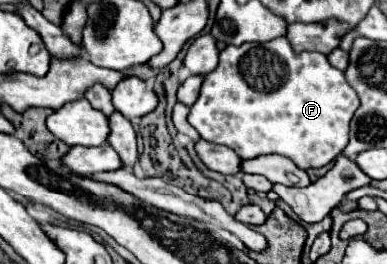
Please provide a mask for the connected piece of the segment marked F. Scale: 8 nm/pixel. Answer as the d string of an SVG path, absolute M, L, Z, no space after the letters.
M278 37L278 39L268 41L268 43L244 43L244 45L240 45L240 47L228 45L228 47L220 53L220 63L218 63L218 67L204 77L200 97L198 97L198 101L192 105L190 115L188 115L188 121L190 121L190 125L200 133L200 137L202 137L204 141L210 141L210 143L214 143L214 145L230 147L230 149L234 149L242 159L254 159L254 157L260 157L260 155L278 153L278 155L284 155L284 157L292 159L300 169L306 171L306 169L312 169L312 167L318 169L318 167L328 165L330 161L334 161L334 159L344 151L344 147L348 145L350 119L354 117L354 111L358 109L358 105L360 105L360 101L358 101L356 91L348 85L344 73L338 71L336 67L332 67L332 65L328 63L328 57L326 57L326 55L322 55L322 53L310 53L310 51L294 53L292 45L288 45L288 39L286 39L286 37Z

